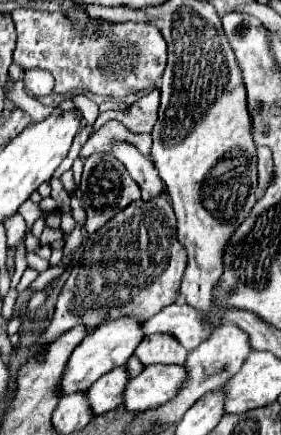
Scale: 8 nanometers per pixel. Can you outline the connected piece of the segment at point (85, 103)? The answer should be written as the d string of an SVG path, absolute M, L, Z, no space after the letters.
M85 95L74 96L72 101L81 111L87 123L93 125L99 114L99 106Z

